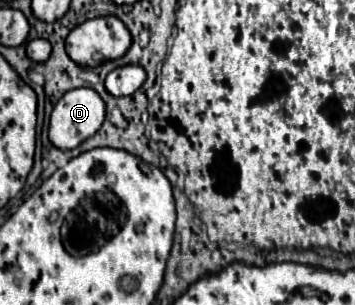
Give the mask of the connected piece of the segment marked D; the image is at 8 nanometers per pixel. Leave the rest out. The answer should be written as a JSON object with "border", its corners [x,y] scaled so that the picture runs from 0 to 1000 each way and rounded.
{"border":[[[211,289],[194,295],[166,321],[144,367],[144,400],[138,400],[138,459],[172,485],[172,492],[200,492],[217,485],[234,459],[256,452],[290,407],[296,393],[296,334],[262,289]]]}

